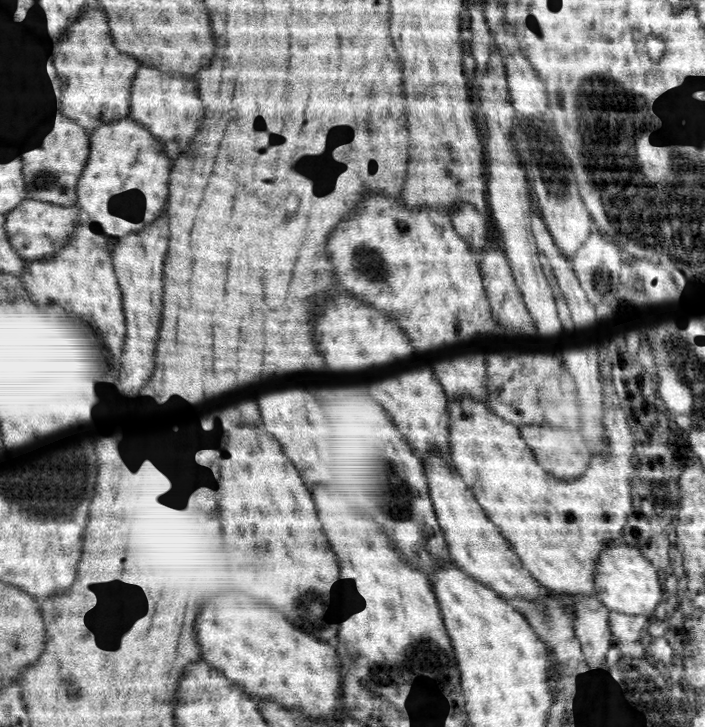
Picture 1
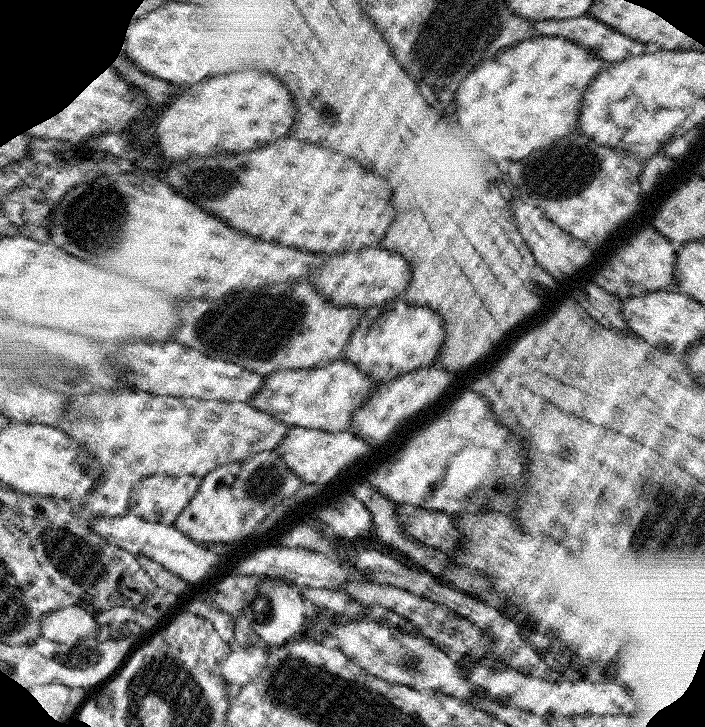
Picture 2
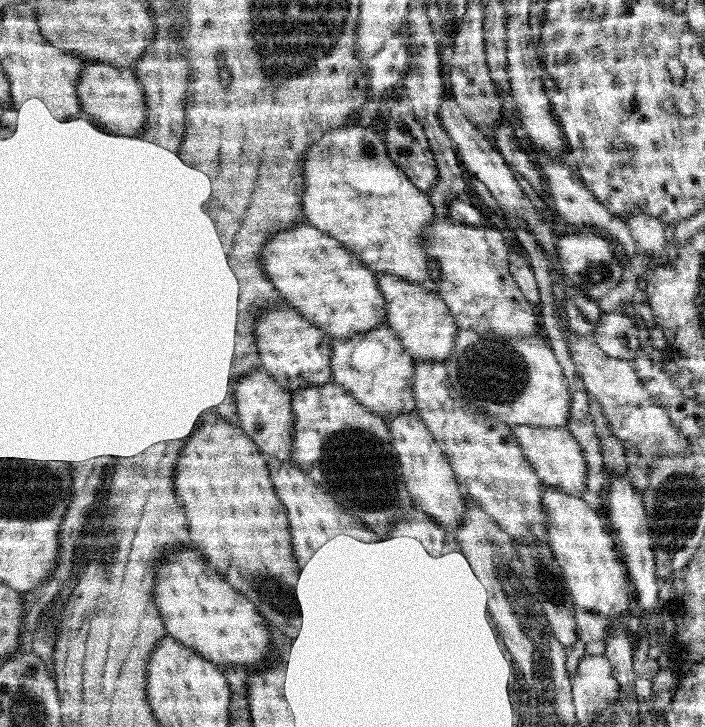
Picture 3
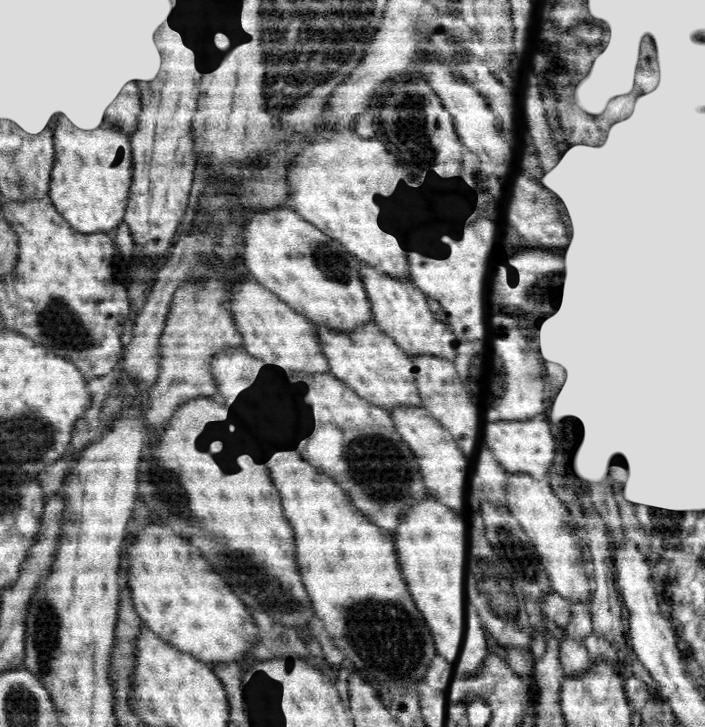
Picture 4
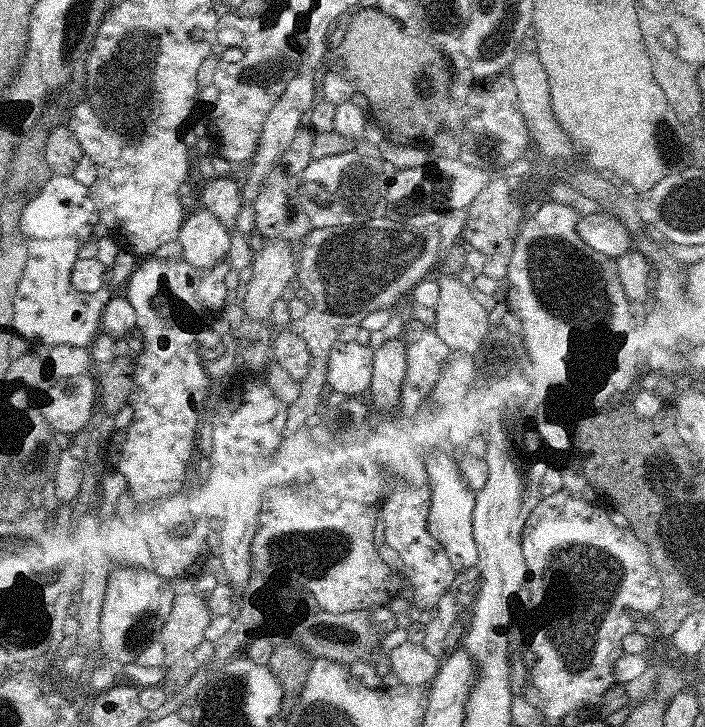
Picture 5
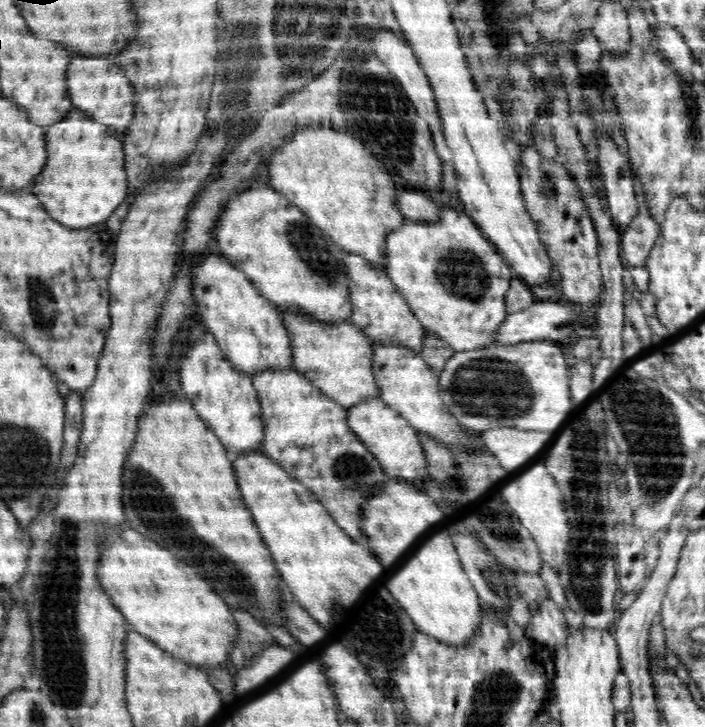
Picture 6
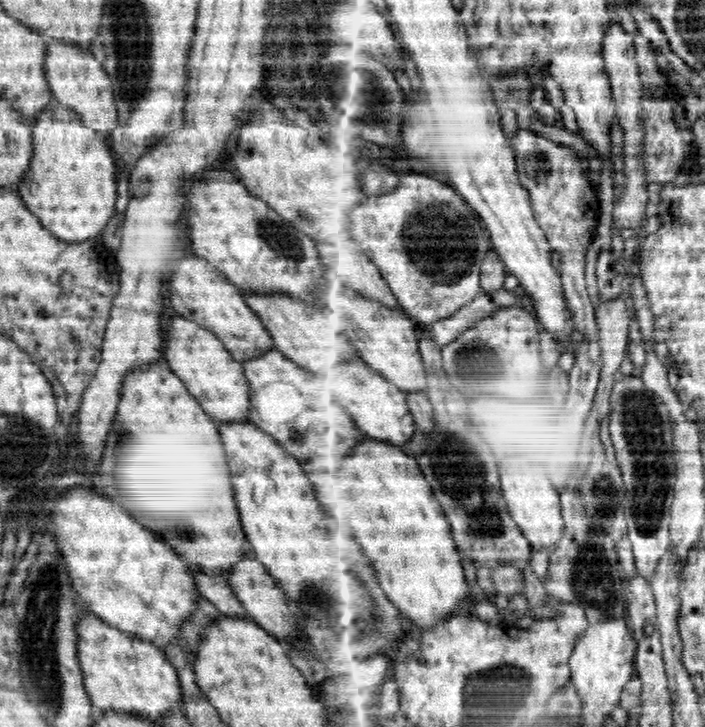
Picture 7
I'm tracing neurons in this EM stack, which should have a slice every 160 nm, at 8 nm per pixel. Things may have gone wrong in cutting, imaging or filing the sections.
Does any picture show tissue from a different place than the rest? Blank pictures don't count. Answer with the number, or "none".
5

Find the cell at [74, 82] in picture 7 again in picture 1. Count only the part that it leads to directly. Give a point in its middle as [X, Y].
[169, 105]

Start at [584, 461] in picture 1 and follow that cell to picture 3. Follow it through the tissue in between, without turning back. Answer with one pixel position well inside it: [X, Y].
[556, 454]

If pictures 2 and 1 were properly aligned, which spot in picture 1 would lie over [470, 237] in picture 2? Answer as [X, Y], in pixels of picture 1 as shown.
[193, 384]

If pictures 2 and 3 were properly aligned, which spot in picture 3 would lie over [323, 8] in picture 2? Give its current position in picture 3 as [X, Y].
[98, 615]

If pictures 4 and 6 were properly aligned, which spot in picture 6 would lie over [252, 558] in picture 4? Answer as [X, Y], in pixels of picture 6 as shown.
[251, 575]

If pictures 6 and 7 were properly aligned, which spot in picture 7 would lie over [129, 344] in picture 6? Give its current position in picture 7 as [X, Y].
[133, 349]

